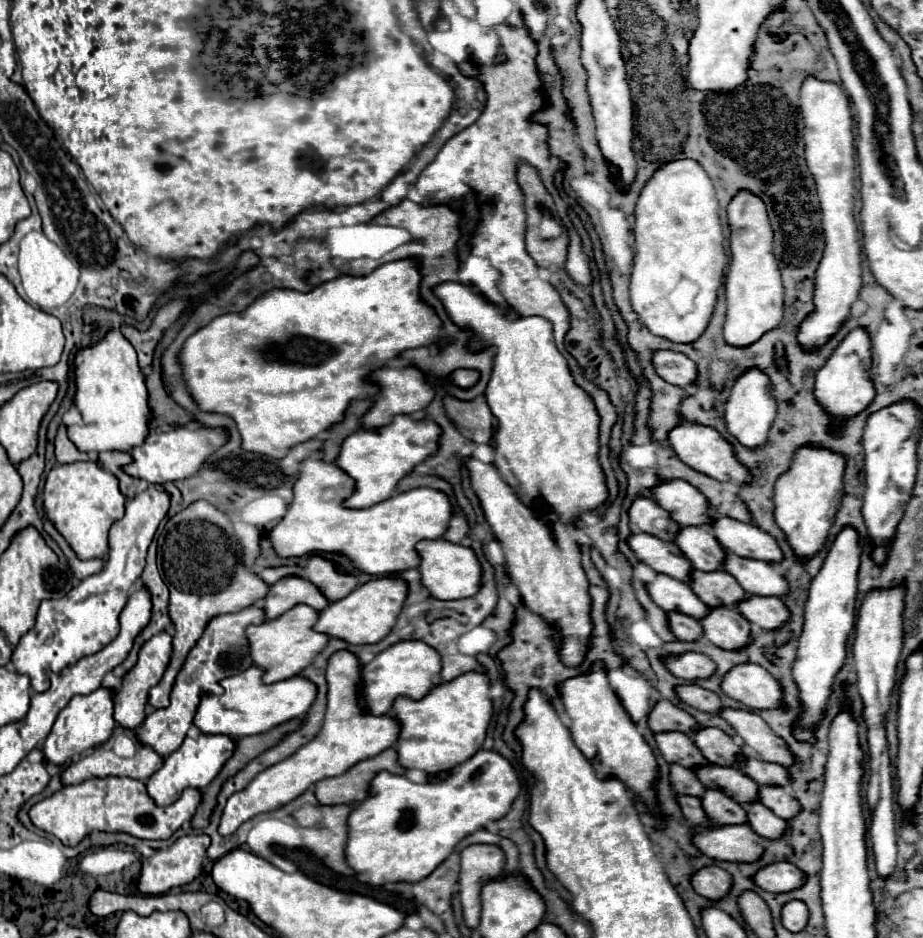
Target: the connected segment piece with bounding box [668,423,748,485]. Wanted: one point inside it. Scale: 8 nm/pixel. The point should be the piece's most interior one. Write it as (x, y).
(702, 448)

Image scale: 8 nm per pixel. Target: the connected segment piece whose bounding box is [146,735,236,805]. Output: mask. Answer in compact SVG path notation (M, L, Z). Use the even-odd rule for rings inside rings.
M200 735L198 739L186 737L184 743L180 745L180 749L176 749L172 755L168 755L164 759L164 765L146 781L150 797L158 805L170 805L180 797L180 793L186 787L204 789L220 773L220 767L224 767L224 763L232 757L234 747L236 747L236 743L234 743L234 739L228 739L228 735Z

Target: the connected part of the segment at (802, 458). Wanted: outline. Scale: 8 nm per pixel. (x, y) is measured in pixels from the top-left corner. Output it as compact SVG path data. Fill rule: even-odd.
M804 445L794 451L788 471L784 471L784 475L780 475L780 479L776 481L774 517L778 527L786 533L792 549L802 559L816 555L824 545L824 539L834 523L834 515L844 495L842 491L844 469L846 469L844 455L826 447Z

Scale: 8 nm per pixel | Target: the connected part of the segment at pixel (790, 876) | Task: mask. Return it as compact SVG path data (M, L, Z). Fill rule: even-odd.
M778 861L778 863L772 863L764 869L760 869L754 875L754 881L764 891L788 893L788 891L794 891L796 887L800 887L800 883L804 883L804 875L800 875L800 869L796 865Z

